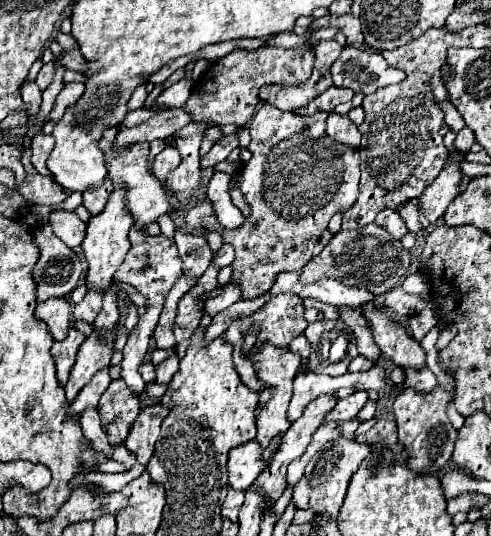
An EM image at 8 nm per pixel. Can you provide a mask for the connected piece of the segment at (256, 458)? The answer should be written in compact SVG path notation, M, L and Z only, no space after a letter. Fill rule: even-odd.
M250 441L246 445L240 445L238 449L232 449L228 455L228 471L230 471L230 487L244 491L246 487L250 487L256 477L262 473L266 459L270 459L270 455L274 453L276 441L274 445L270 445L270 449L262 449L256 441Z

